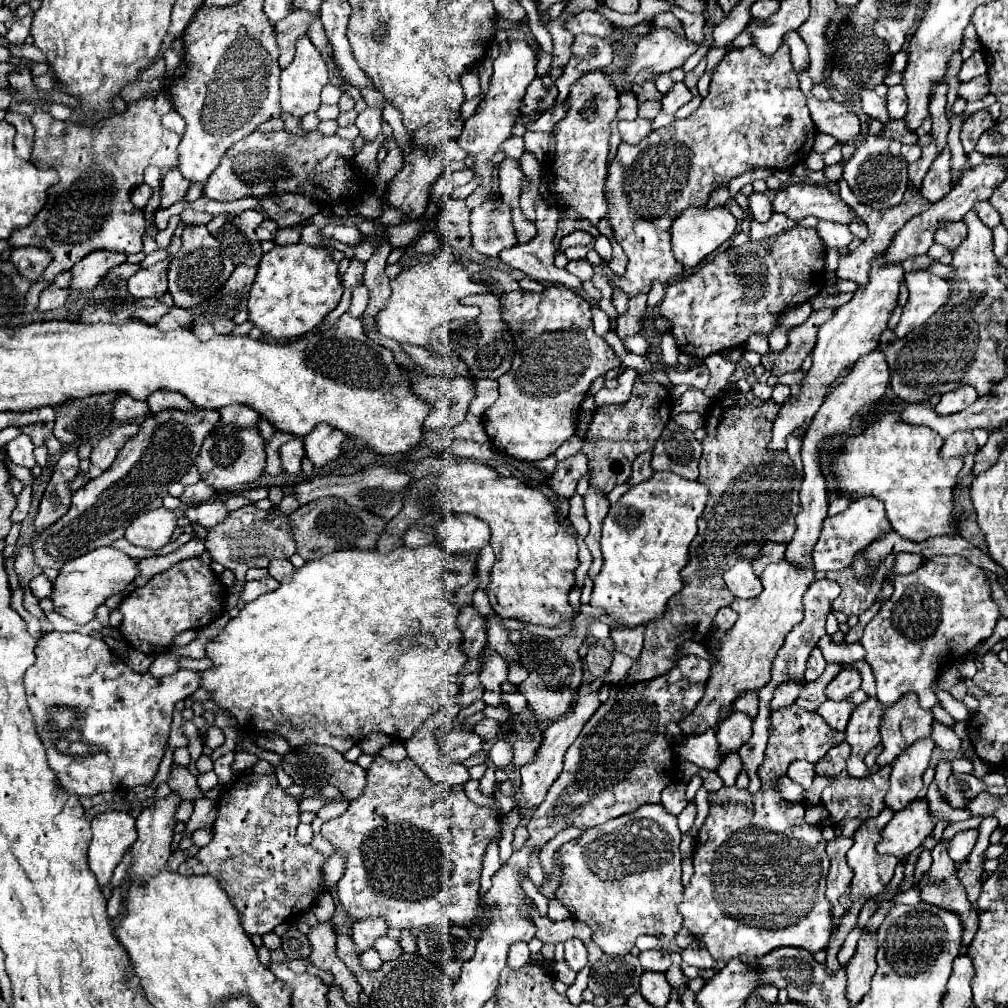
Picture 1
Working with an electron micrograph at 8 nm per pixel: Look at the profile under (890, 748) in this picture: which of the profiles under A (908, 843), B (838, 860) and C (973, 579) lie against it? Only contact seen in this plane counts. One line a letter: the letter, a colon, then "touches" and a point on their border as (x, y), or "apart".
A: apart
B: apart
C: touches (916, 698)

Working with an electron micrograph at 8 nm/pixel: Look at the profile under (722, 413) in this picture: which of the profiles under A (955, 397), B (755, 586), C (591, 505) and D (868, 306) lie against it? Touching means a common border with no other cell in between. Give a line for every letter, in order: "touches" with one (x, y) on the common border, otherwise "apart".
A: apart
B: touches (727, 570)
C: apart
D: touches (771, 432)

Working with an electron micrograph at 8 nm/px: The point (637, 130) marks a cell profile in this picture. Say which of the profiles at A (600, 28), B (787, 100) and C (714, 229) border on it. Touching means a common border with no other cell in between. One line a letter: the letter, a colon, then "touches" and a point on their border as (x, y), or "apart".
A: apart
B: touches (638, 143)
C: apart

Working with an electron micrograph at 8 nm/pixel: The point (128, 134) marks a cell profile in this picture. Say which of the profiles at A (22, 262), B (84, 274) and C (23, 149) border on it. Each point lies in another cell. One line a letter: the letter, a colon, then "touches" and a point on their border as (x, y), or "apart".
A: touches (40, 248)
B: touches (97, 250)
C: touches (34, 139)

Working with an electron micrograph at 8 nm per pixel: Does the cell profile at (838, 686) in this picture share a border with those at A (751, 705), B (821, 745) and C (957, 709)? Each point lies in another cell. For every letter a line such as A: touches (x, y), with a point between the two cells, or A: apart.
A: apart
B: apart
C: apart

